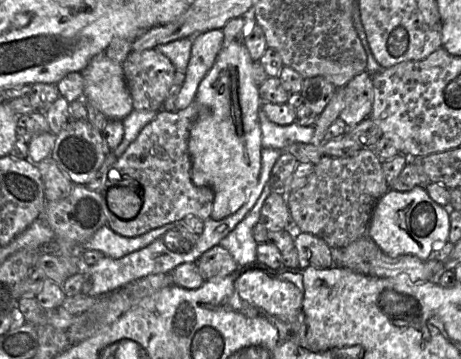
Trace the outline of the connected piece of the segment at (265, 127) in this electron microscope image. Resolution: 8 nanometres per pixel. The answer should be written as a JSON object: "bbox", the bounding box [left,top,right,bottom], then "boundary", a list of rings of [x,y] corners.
{"bbox":[258,108,314,151],"boundary":[[[261,108],[258,117],[263,148],[285,151],[293,143],[311,143],[314,125],[301,126],[296,121],[289,125],[277,125],[268,119]]]}

